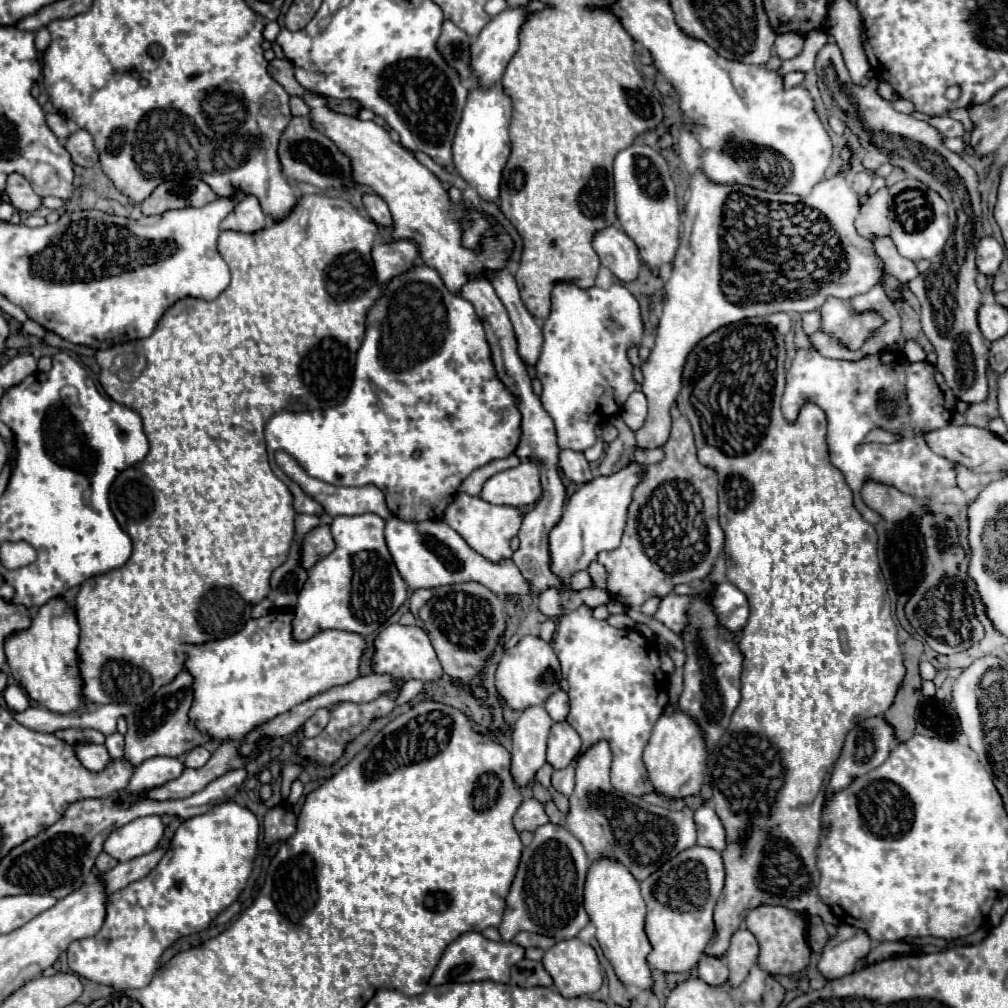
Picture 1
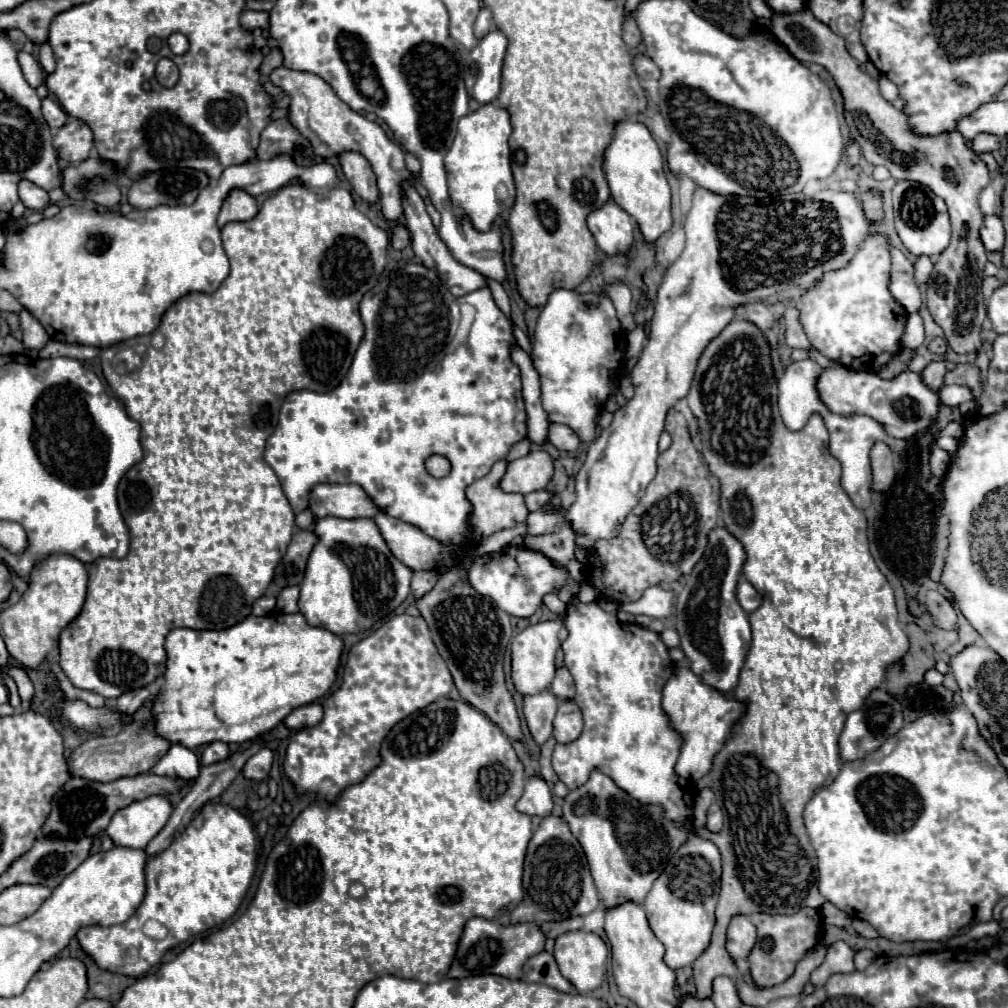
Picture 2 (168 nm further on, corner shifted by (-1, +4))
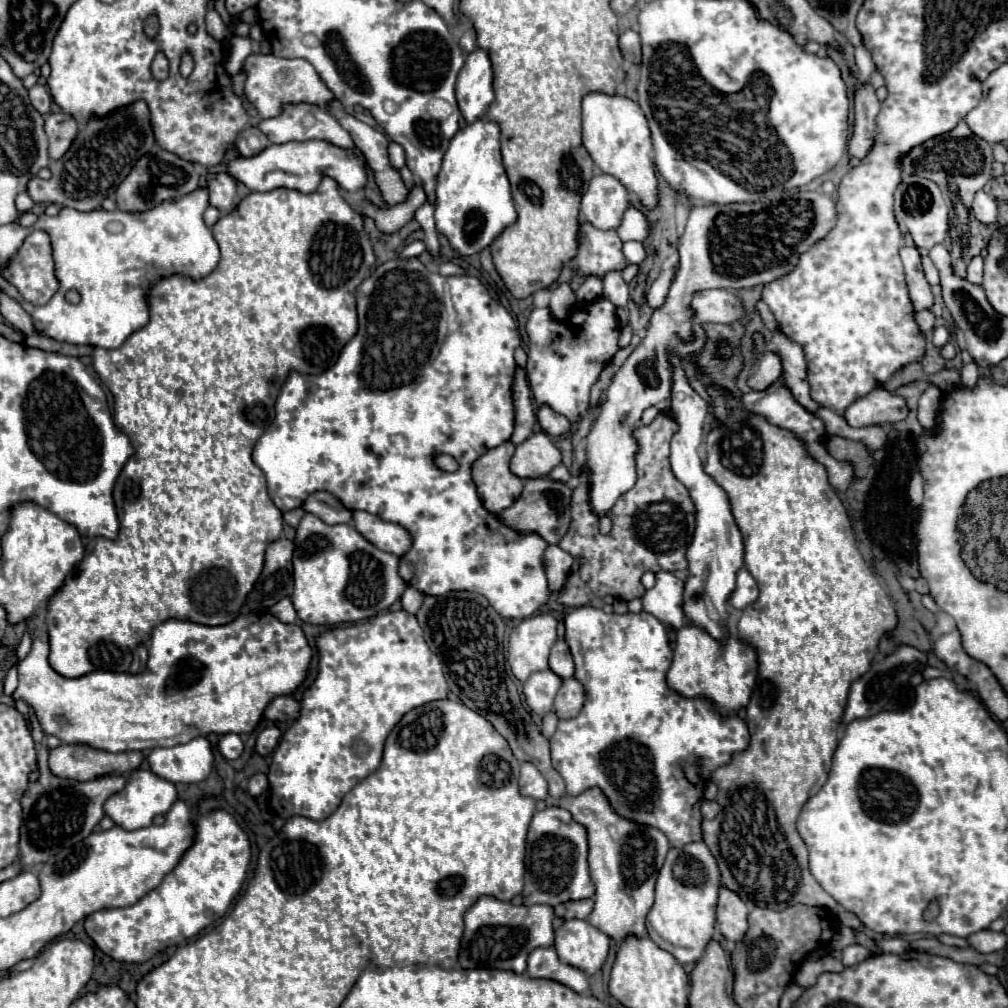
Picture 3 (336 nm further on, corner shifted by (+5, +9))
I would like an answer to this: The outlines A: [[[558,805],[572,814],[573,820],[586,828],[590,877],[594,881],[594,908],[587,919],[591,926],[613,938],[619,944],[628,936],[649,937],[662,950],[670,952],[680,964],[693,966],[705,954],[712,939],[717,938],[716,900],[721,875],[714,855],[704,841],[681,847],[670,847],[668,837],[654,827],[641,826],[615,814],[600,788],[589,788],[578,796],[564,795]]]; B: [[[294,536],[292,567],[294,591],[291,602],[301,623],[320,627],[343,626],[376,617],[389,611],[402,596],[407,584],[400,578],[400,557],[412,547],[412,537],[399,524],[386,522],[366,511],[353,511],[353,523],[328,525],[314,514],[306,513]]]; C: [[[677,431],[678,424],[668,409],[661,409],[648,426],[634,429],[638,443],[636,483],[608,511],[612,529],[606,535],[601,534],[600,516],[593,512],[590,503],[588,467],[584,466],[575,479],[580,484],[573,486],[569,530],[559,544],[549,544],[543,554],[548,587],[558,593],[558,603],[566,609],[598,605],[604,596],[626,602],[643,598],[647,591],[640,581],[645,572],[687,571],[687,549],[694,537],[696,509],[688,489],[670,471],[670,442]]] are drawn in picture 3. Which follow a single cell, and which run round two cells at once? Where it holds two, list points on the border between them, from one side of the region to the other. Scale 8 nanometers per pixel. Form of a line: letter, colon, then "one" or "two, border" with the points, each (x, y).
A: two, border (670, 847), (657, 871), (654, 885), (654, 900), (644, 920), (647, 936)
B: two, border (353, 523), (371, 543), (399, 557)
C: two, border (557, 545), (573, 560), (558, 593)

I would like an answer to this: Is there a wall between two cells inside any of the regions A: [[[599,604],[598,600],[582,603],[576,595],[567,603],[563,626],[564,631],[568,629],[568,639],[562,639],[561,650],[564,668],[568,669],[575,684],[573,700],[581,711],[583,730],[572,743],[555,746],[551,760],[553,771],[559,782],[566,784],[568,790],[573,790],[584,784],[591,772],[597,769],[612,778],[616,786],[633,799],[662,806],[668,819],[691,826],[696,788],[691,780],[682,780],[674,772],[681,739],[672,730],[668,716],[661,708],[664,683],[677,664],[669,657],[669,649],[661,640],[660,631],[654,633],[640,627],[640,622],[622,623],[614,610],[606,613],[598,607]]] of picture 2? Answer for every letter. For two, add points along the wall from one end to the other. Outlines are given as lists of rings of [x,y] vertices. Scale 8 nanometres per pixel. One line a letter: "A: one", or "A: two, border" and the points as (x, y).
A: one

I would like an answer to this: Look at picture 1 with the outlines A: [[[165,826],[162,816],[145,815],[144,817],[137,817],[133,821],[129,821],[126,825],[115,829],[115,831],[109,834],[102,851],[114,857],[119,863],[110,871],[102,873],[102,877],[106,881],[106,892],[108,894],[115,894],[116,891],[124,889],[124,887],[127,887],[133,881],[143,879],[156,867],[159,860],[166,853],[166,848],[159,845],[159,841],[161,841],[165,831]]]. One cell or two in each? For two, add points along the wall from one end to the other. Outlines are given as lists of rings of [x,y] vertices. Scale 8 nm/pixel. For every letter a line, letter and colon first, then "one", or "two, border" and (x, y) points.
A: two, border (159, 846), (144, 854), (119, 862)

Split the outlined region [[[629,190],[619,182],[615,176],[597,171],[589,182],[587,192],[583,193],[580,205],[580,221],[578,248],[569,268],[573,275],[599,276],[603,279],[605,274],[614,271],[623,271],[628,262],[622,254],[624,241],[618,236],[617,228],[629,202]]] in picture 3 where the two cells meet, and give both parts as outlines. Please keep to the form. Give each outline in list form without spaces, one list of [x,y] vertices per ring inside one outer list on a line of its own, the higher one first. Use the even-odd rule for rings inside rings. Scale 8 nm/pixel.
[[[597,171],[582,195],[580,220],[602,230],[617,229],[630,204],[628,195],[615,176]]]
[[[579,221],[578,248],[569,268],[573,275],[599,276],[614,271],[623,271],[628,262],[622,254],[624,241],[618,236],[617,229],[602,230]]]

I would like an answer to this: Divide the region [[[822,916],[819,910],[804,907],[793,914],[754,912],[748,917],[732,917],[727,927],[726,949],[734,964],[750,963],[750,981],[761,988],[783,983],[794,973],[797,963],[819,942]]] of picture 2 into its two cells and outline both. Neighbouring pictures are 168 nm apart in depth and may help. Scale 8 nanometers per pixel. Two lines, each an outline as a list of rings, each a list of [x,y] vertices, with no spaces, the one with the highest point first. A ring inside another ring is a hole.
[[[804,907],[793,914],[754,912],[748,917],[757,929],[757,942],[746,963],[750,963],[750,981],[758,987],[773,987],[786,981],[794,973],[797,963],[819,942],[823,923],[819,910]]]
[[[738,915],[732,917],[727,927],[726,949],[734,964],[740,964],[740,959],[746,962],[750,952],[757,942],[757,929],[749,917]]]

